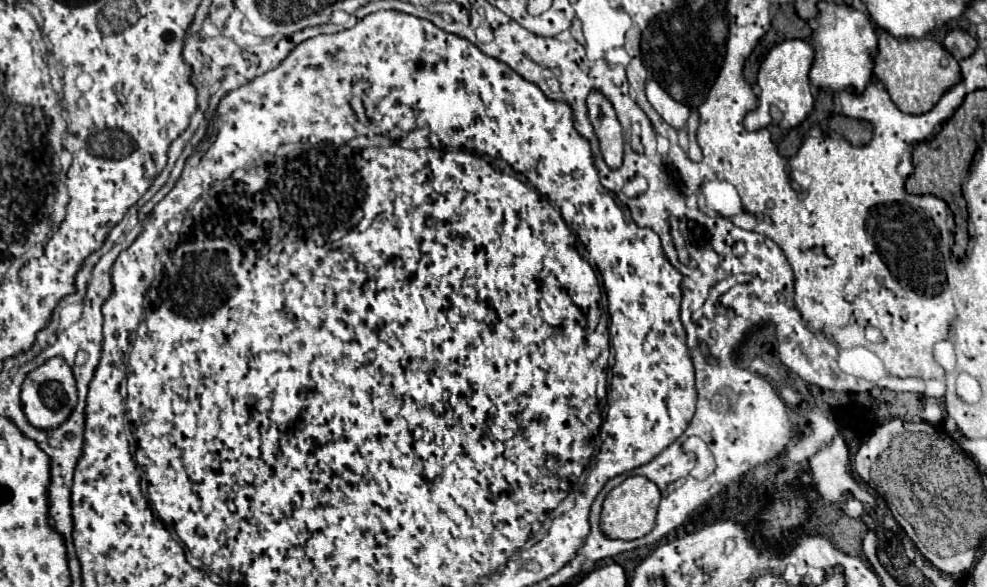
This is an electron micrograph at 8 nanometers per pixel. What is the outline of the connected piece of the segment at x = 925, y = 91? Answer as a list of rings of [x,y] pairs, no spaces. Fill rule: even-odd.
[[[881,30],[875,54],[873,74],[885,90],[889,92],[891,100],[901,112],[907,114],[921,114],[933,108],[933,104],[943,96],[947,88],[961,80],[957,60],[943,48],[943,44],[929,40],[929,38],[895,38],[889,32]]]

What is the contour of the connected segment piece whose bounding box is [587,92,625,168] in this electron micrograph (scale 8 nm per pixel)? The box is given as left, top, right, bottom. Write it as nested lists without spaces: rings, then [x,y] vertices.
[[[591,92],[587,98],[587,110],[589,120],[595,130],[595,136],[599,138],[601,154],[609,168],[619,168],[623,162],[623,130],[615,116],[613,106],[605,100],[603,94]]]

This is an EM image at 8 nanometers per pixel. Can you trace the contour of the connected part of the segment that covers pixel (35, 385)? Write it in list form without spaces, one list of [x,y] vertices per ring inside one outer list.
[[[53,356],[45,364],[31,370],[21,386],[21,404],[27,420],[37,428],[53,430],[63,424],[77,404],[77,388],[71,366],[61,356]]]

